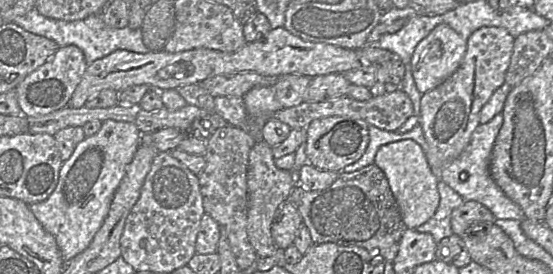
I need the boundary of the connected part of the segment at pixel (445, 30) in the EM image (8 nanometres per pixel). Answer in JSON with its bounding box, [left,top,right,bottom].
[411,25,467,94]

